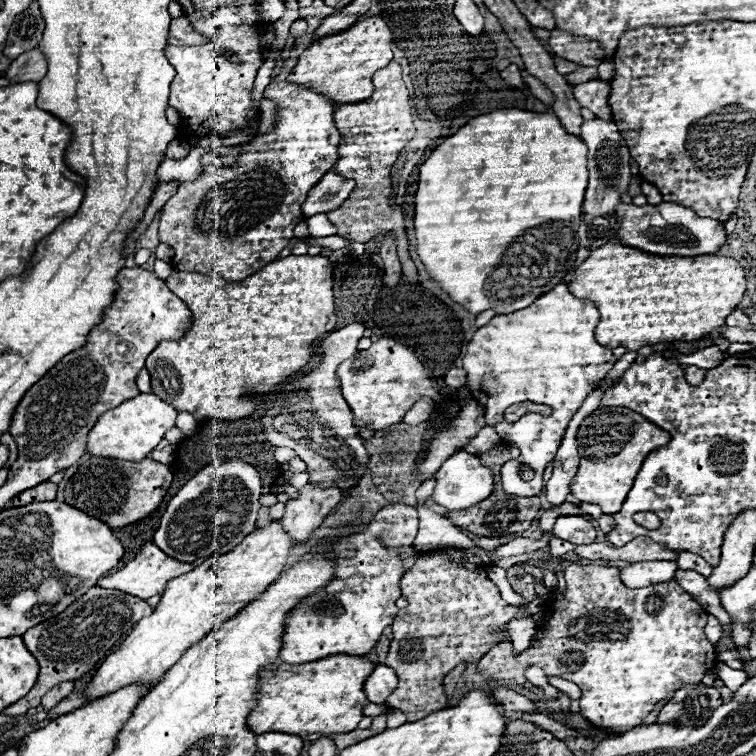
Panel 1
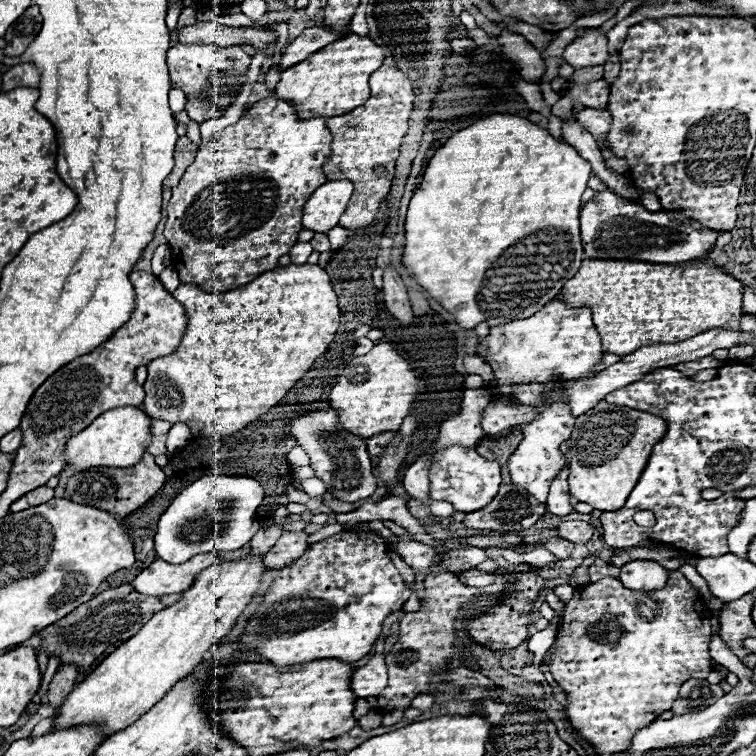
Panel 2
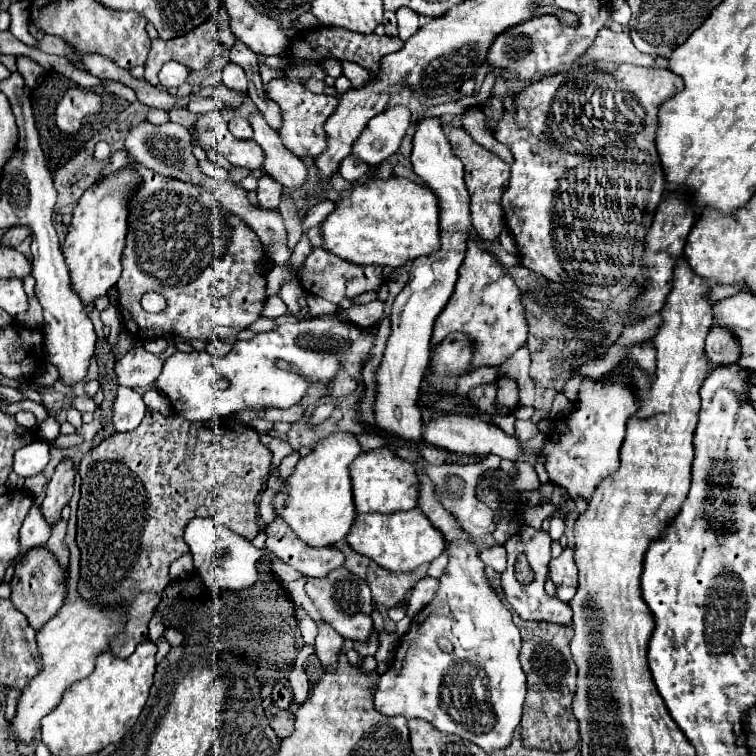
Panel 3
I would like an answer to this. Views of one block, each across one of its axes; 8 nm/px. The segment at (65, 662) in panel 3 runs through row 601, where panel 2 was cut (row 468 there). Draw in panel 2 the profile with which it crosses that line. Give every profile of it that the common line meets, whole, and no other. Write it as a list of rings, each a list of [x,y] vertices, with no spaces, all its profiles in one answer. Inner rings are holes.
[[[122,406],[100,414],[88,428],[80,434],[72,436],[66,444],[66,460],[68,466],[74,466],[76,472],[92,468],[92,466],[112,466],[112,468],[128,468],[140,462],[142,454],[152,444],[152,418],[138,406]]]

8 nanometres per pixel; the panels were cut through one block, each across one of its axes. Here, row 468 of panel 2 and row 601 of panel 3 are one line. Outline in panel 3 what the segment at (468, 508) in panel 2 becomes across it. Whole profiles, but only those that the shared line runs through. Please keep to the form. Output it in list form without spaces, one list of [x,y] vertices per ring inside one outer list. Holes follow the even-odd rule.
[[[414,464],[414,470],[420,484],[418,510],[446,536],[448,568],[444,576],[438,578],[440,586],[432,602],[412,618],[408,634],[400,640],[398,650],[406,650],[404,658],[394,662],[388,672],[380,676],[374,706],[386,716],[422,718],[440,732],[458,734],[478,744],[488,754],[504,750],[510,746],[514,730],[520,724],[526,696],[526,674],[518,660],[522,646],[520,630],[512,622],[512,612],[490,586],[470,534],[464,532],[452,512],[440,504],[424,468]],[[440,636],[452,640],[452,654],[438,648],[436,640]]]

